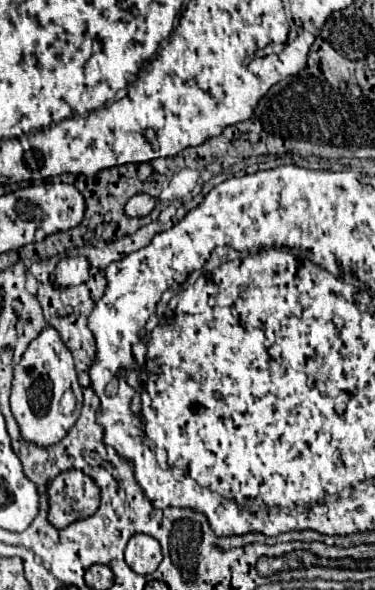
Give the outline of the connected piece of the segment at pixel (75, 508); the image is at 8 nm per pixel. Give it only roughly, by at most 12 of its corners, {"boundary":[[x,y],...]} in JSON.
{"boundary":[[78,469],[50,485],[48,521],[62,529],[96,513],[100,489]]}

